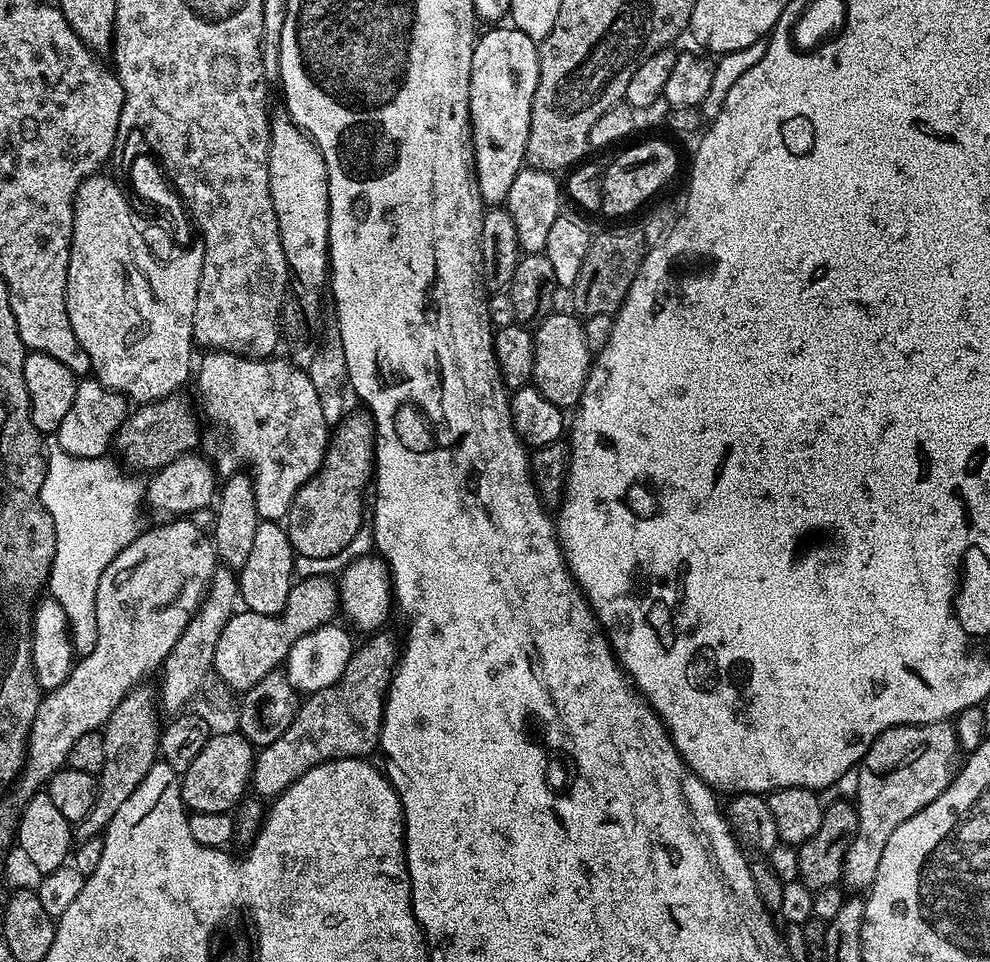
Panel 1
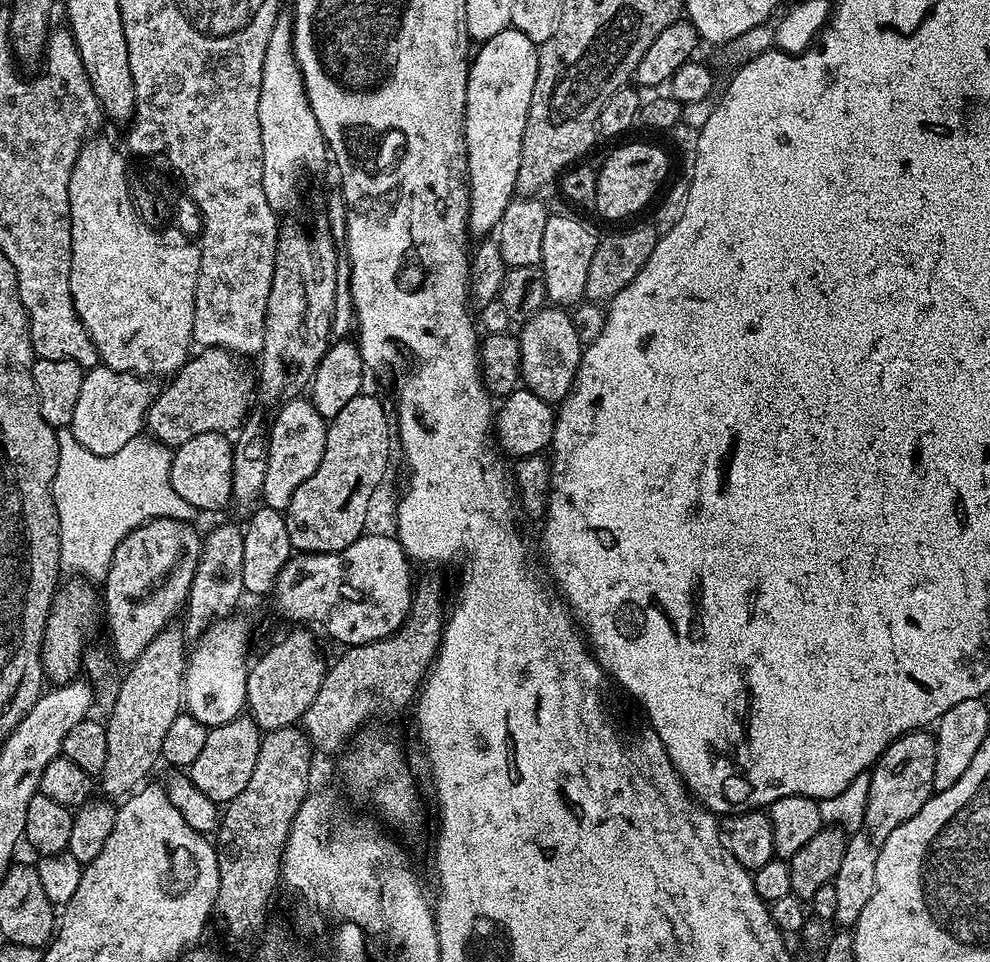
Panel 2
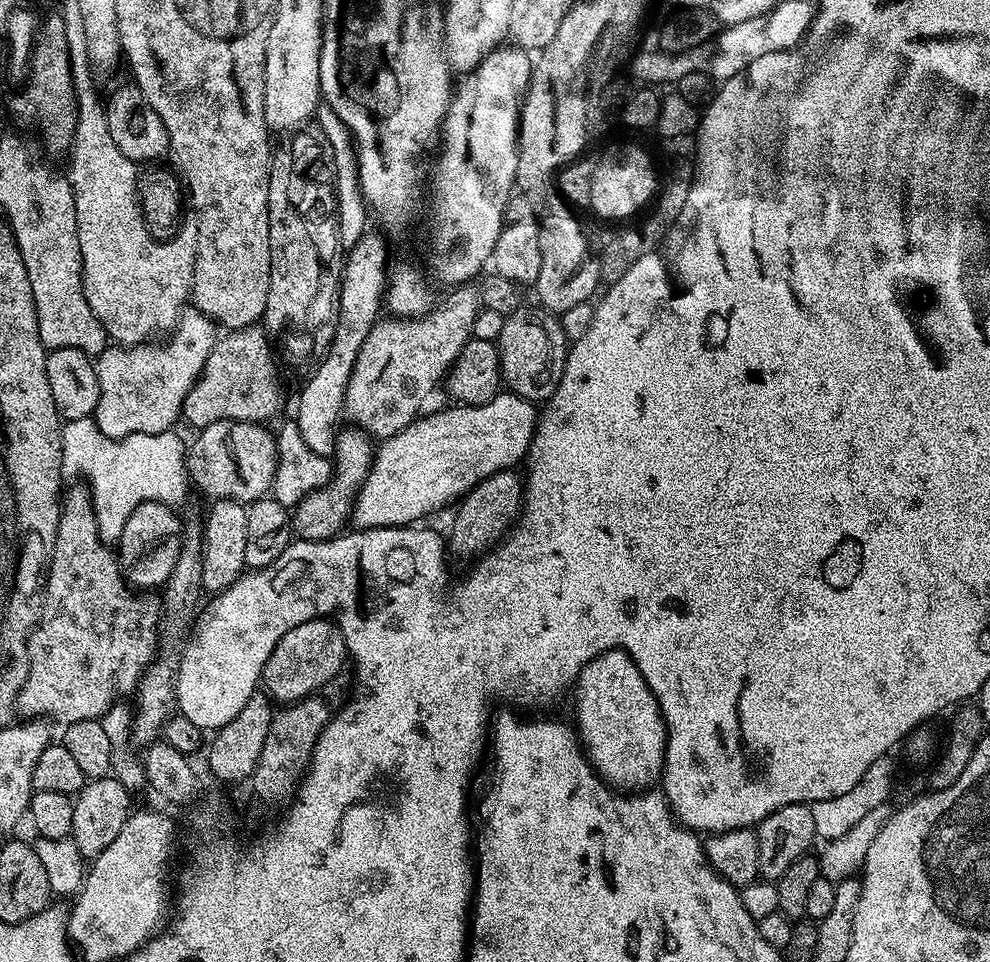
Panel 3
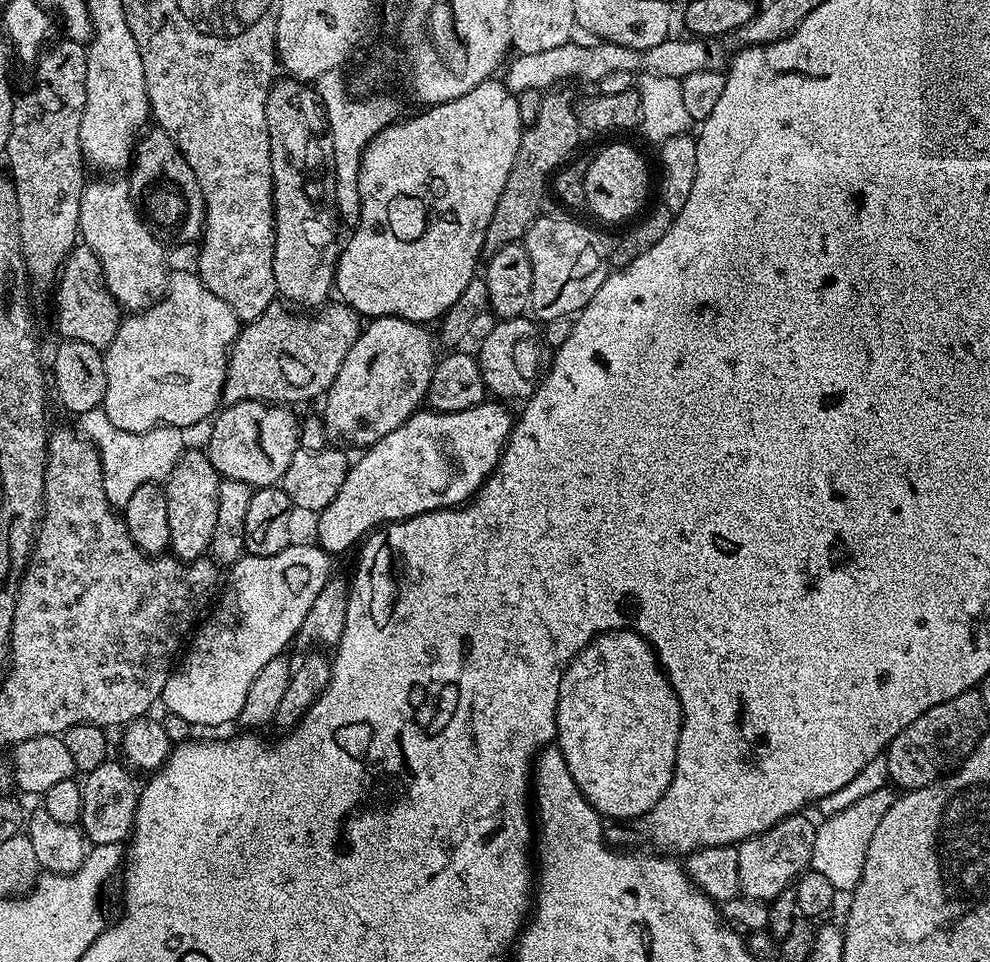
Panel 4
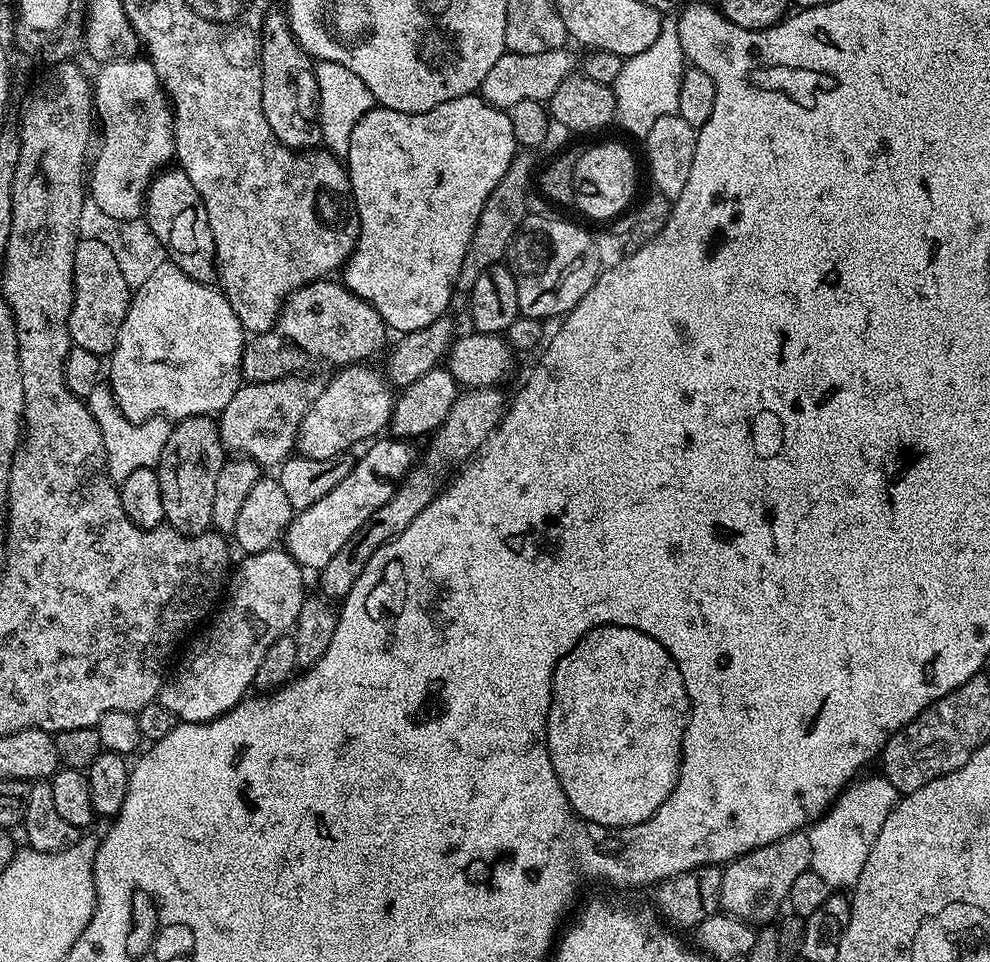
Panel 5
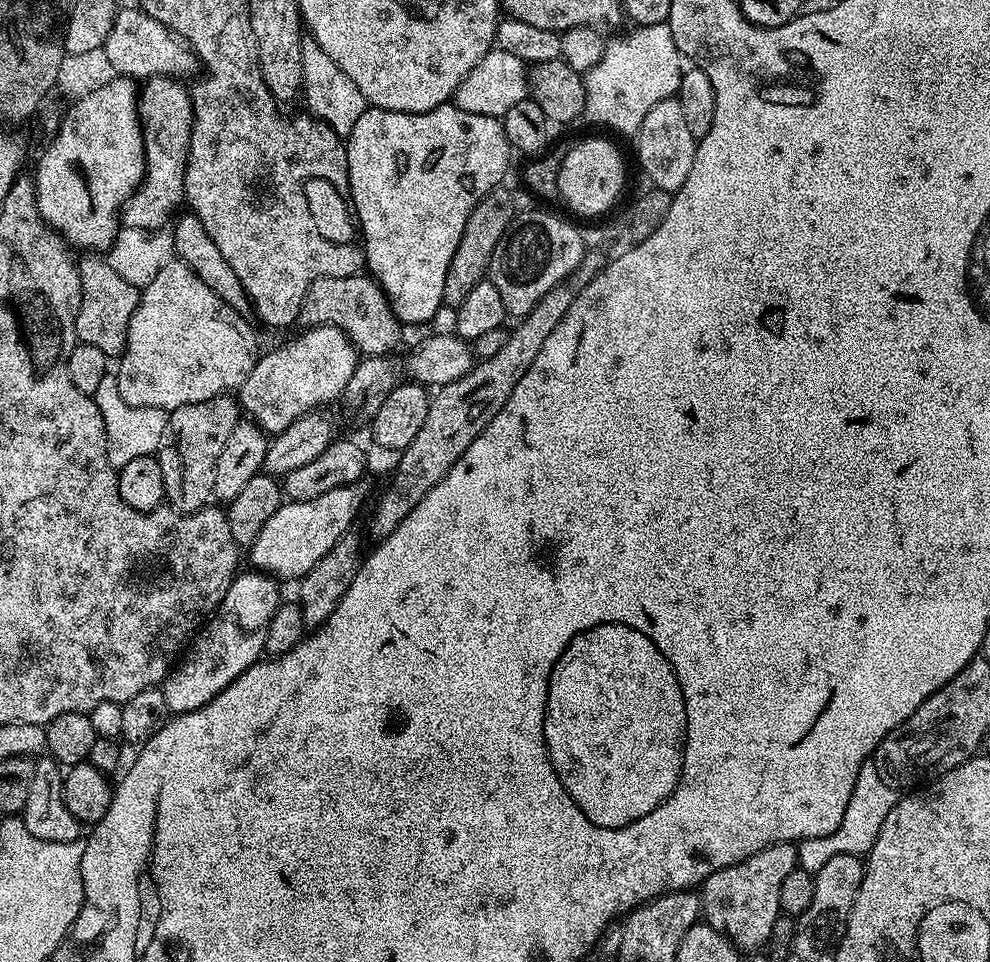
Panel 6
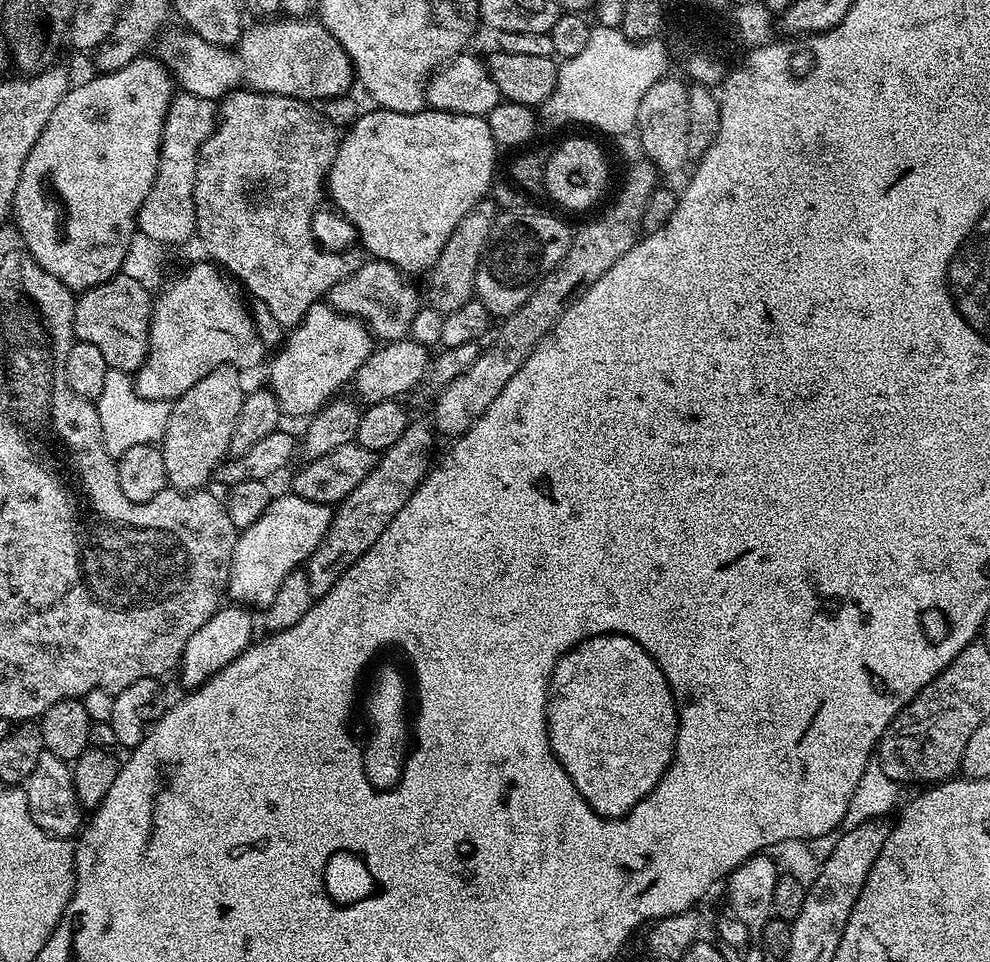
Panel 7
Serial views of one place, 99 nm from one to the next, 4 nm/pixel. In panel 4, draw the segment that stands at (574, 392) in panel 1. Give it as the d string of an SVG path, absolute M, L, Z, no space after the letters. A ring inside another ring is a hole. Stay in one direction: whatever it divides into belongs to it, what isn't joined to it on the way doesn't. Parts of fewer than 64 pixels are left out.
M527 315L515 316L509 320L497 319L494 330L490 330L486 339L479 341L478 348L484 387L491 395L492 392L496 395L493 397L504 402L524 402L533 396L542 377L548 372L553 357L541 325Z

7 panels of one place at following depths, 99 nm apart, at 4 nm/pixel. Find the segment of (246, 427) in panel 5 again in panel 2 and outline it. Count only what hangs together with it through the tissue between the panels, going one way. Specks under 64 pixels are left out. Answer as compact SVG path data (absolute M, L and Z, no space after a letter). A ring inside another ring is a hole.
M223 432L198 434L198 438L190 438L190 442L175 445L170 466L174 494L178 494L178 498L186 498L186 502L201 513L229 507L232 499L232 449L233 441Z

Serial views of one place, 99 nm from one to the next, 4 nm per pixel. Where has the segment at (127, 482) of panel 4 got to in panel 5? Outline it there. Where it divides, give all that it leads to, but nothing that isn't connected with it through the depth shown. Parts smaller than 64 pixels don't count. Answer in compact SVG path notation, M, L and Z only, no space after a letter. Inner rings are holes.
M102 382L86 398L90 414L94 414L94 422L98 422L98 430L102 430L102 442L106 442L106 462L108 473L113 482L130 478L134 470L155 468L160 462L160 455L166 446L166 438L170 438L172 424L163 416L152 416L135 424L121 414L116 399L107 383Z

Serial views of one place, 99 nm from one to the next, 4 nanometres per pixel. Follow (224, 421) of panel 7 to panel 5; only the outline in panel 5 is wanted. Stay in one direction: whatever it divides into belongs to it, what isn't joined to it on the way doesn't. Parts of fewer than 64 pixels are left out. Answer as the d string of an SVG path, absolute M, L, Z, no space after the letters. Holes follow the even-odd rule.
M191 416L172 424L170 438L156 465L162 486L162 510L169 528L177 528L184 536L197 536L212 528L214 514L214 482L222 470L226 449L220 441L219 423L211 416Z

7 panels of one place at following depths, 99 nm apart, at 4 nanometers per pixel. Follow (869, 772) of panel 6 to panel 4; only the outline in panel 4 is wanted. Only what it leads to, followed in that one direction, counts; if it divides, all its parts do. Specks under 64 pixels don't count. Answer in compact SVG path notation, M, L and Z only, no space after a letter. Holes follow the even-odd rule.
M884 786L854 802L832 816L823 819L816 827L814 854L811 855L811 869L825 875L838 892L855 891L865 868L866 852L883 815L896 801L897 793L890 786Z

